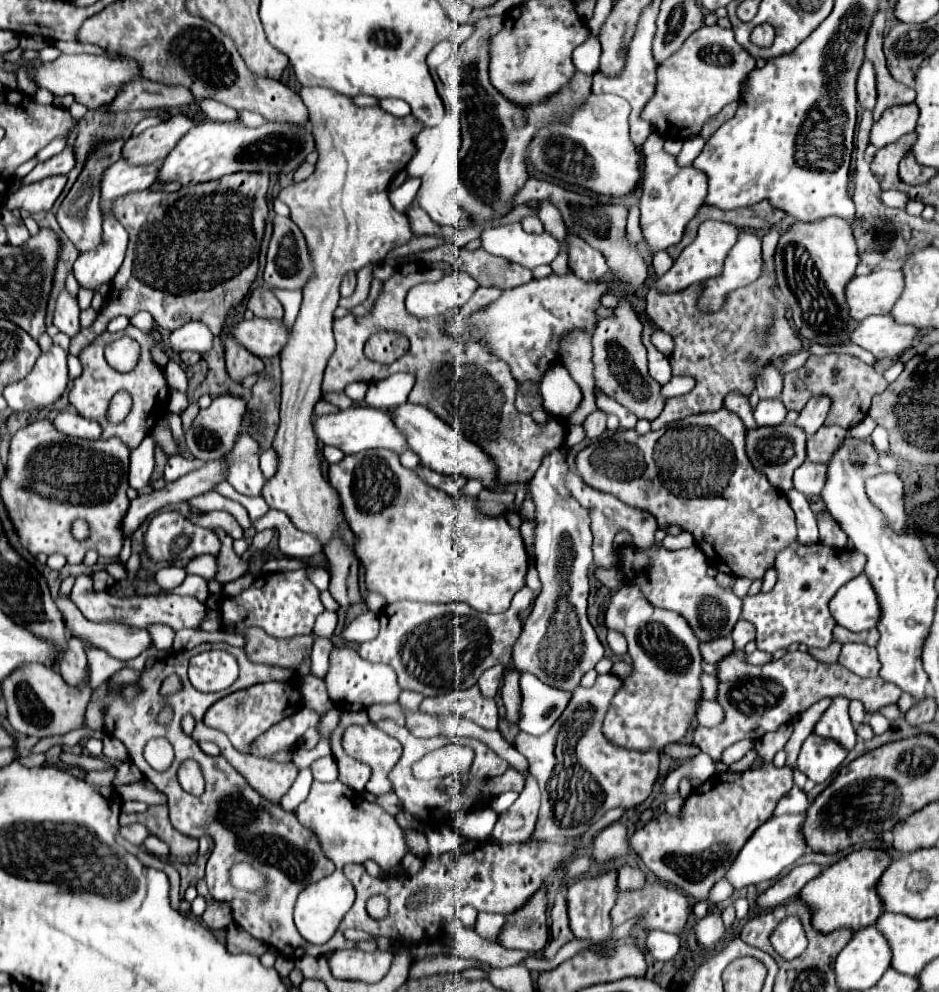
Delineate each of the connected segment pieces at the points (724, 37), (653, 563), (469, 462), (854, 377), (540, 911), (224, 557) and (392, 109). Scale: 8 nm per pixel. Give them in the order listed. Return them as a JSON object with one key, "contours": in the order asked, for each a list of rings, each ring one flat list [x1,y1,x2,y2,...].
{"contours":[[[703,25,687,37,683,47,657,67,655,93,641,111,641,119,651,123,663,139,687,141,699,135,703,123,715,117,727,103,739,99,741,81,755,69,755,57,735,39,731,29]],[[625,545,619,551,619,557,619,573,623,575,625,583,637,585,653,607,671,609,679,613,689,623,701,643,727,637,739,621,743,601,731,589,721,587,715,577,707,575,709,561,701,553,701,549,689,547,669,551,663,545,651,545,643,551,633,545]],[[405,403,399,405,397,409,389,411,395,427,405,433,405,441,409,445,409,449,413,449,421,463,437,473,451,473,451,475,461,475,465,479,479,479,483,481,485,487,491,487,495,481,495,467,493,461,489,461,489,457,485,457,485,453,481,453,481,449,477,449,477,445,471,445,469,439,461,437,449,423,441,421,433,411,429,411,423,405,413,405,413,403]],[[829,353,823,357,811,355,801,369,791,371,783,377,781,401,789,411,801,411,811,397,825,395,831,399,831,409,825,419,825,425,839,425,843,429,851,429,867,415,873,395,883,393,887,385,889,383,881,373,875,371,875,367,863,363,853,355,839,355,839,353]],[[541,887,525,907,509,915,509,923,505,923,505,933,501,933,501,945,505,945,507,949,521,949,529,953,541,951,549,939,545,905,545,887]],[[217,529,219,537,221,537,221,553,217,557,217,575,215,575,215,581,219,581,221,585,229,583,229,581,235,581,239,579,245,571,247,571,247,561,243,561,241,557,235,555,233,551,233,539]],[[381,99,377,105,385,113,391,113,391,115,397,115,397,117,403,117,403,115,409,115,411,113,409,105,405,101,401,101,401,99]]]}

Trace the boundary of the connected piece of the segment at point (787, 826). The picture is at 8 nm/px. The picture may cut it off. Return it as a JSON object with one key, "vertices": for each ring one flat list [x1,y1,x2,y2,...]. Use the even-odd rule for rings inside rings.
{"vertices":[[805,813,801,815,785,815,785,817,771,817,761,827,753,831,753,835,745,841,735,861,729,865,725,879,733,885,733,889,743,889,749,885,759,885,763,881,775,879,785,867,791,867,805,851,805,839,801,837,801,821,805,819]]}

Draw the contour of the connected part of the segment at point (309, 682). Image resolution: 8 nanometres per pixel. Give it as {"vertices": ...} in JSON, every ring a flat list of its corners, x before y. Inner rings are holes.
{"vertices":[[301,677,299,681,299,687,301,687,301,693,303,693,303,701,309,709,313,709,315,713,319,713,319,717,323,717,327,711,331,709,337,709,333,707,333,701,329,699,327,695,327,689,325,689,325,681,319,679,319,677]]}

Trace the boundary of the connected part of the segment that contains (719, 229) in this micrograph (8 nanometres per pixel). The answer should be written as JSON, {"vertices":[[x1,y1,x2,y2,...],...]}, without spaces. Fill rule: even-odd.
{"vertices":[[705,221,697,231,695,241,681,251,681,255,677,257,673,267,663,277,651,279,647,283,647,287,657,289,659,293,675,293,675,291,681,291,681,289,685,289,689,285,701,283,701,281,705,281,709,277,715,277,717,273,721,273,721,265,725,261,725,255,735,245,735,241,737,241,737,227,735,225,721,223,721,221]]}

